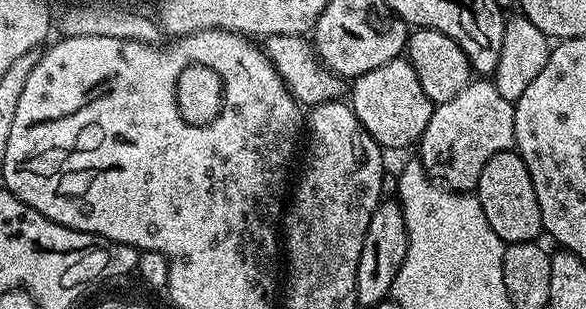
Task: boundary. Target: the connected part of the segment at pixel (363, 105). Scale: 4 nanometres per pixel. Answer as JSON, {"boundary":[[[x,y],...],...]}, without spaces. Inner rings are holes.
{"boundary":[[[405,56],[353,78],[348,89],[348,104],[354,110],[356,119],[360,119],[364,131],[368,131],[374,142],[386,151],[417,146],[435,107],[428,95],[424,95],[424,87],[420,87],[420,79],[416,79],[416,71]]]}

